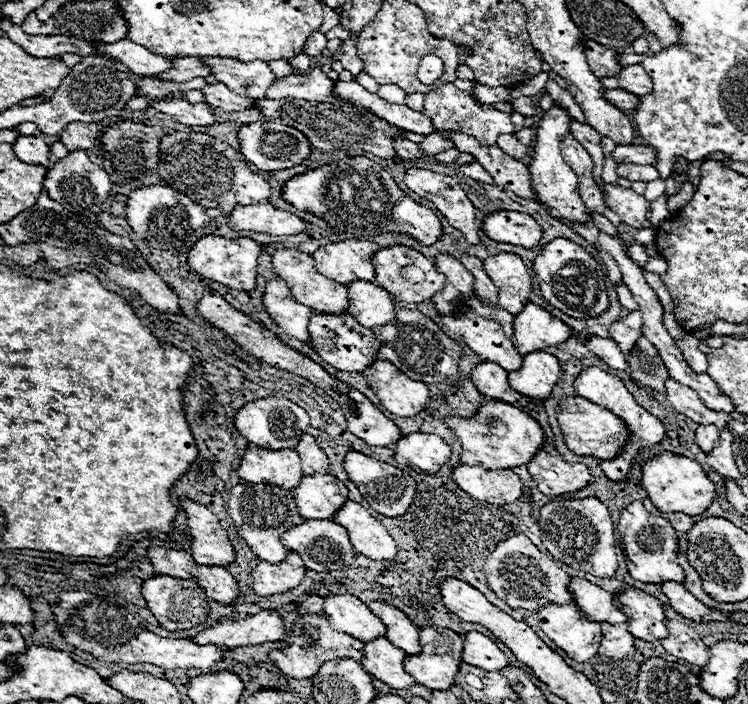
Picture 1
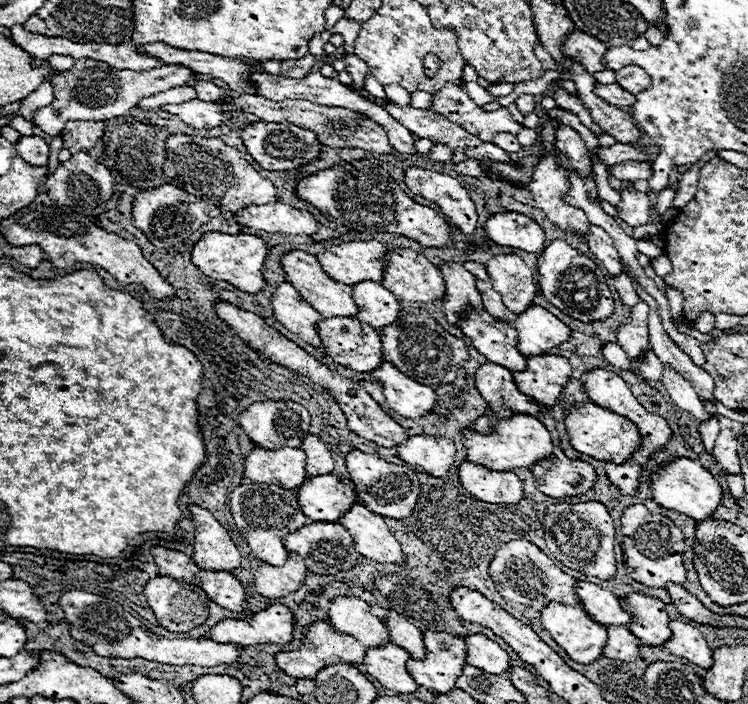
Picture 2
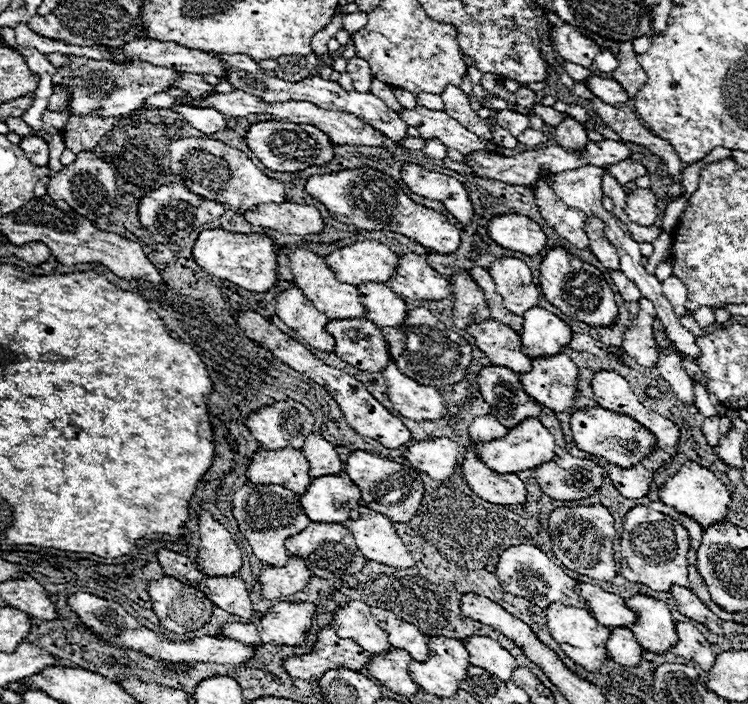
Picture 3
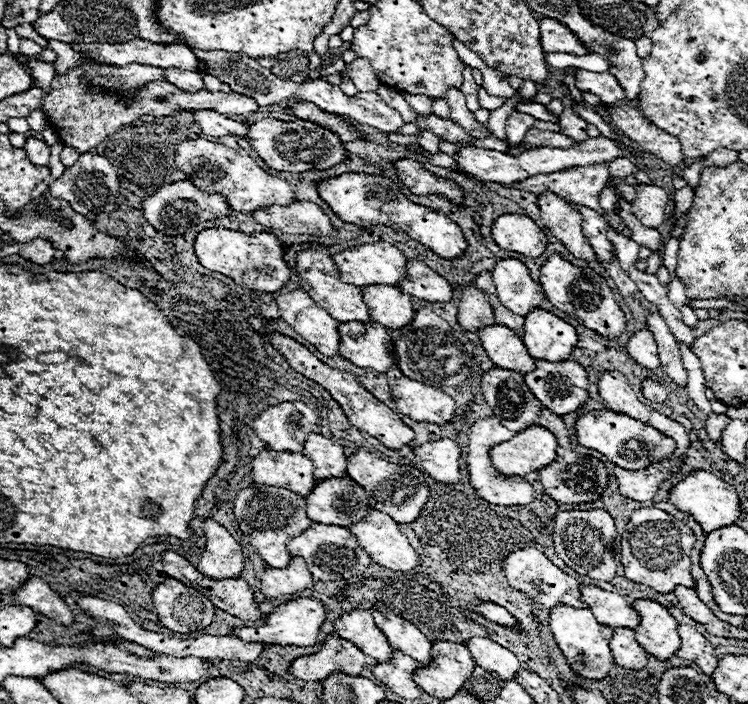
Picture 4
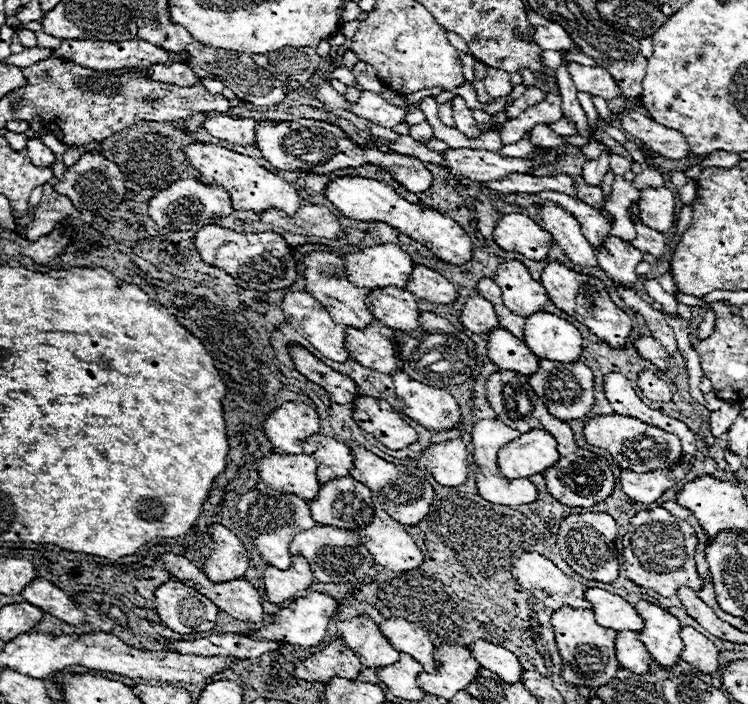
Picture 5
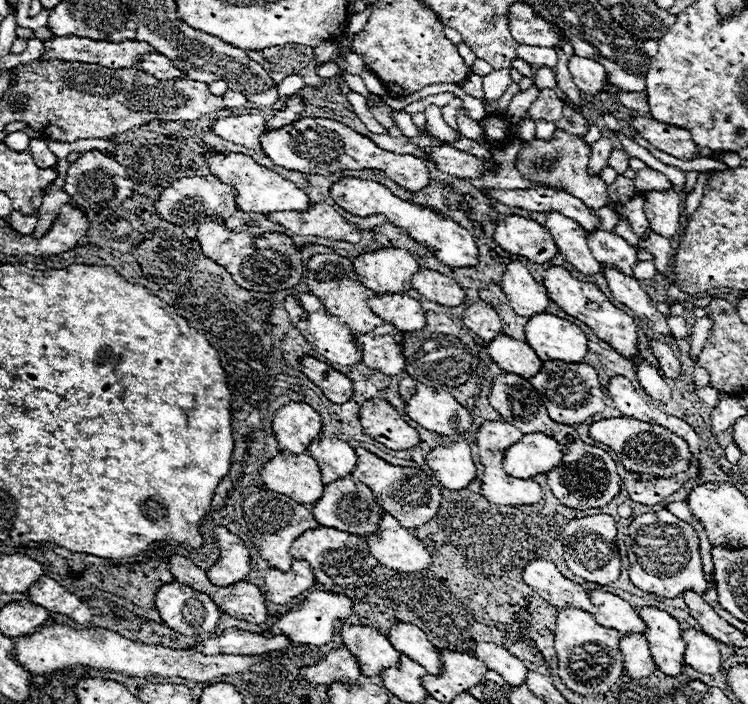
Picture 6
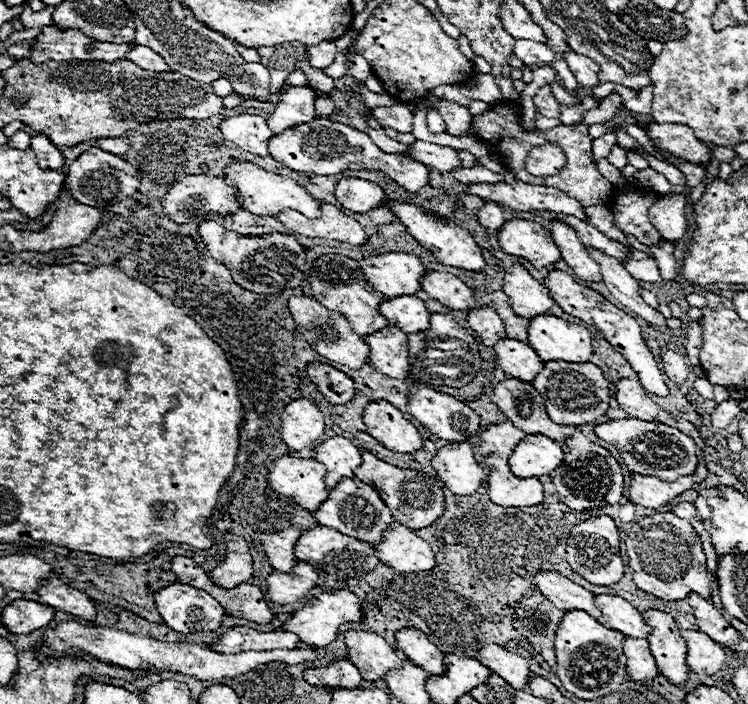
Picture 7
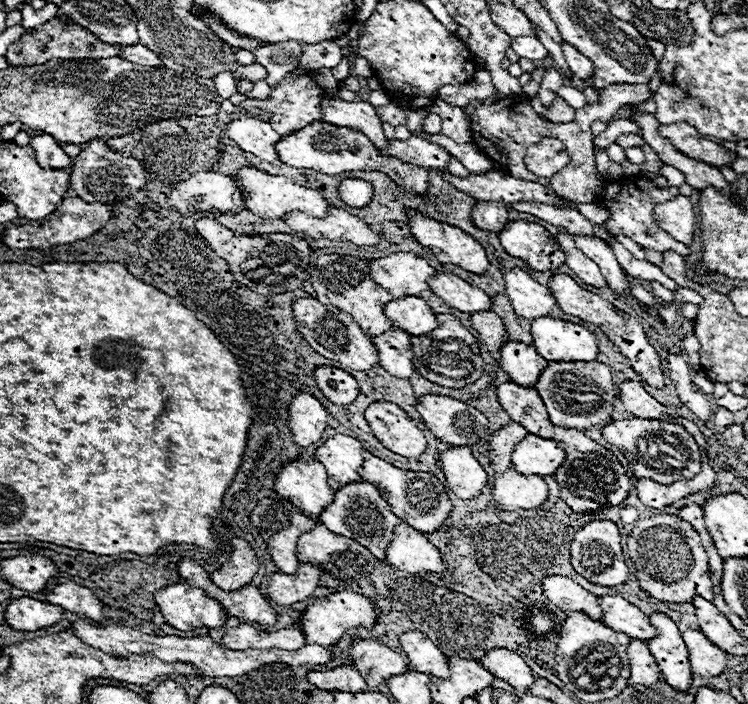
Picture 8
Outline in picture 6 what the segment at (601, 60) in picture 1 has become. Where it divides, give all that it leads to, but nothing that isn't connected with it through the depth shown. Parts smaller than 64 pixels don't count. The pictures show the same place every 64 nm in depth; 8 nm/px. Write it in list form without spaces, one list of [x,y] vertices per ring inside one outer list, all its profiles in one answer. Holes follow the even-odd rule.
[[[522,2],[510,8],[510,30],[514,40],[518,40],[520,44],[542,46],[542,48],[554,48],[562,38],[558,26],[546,22],[528,4]]]

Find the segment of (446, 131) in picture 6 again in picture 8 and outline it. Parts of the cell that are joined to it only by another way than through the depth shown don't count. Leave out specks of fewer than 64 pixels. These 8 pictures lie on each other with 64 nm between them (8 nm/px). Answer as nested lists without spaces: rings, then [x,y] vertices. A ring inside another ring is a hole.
[[[428,112],[426,120],[424,120],[424,130],[428,134],[440,134],[440,128],[442,128],[442,118],[434,112]]]

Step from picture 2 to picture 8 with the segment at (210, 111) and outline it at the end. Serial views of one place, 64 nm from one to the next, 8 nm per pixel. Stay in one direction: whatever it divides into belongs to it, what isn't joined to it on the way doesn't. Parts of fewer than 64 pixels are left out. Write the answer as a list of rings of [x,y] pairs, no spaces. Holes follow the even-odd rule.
[[[252,116],[232,120],[226,126],[226,134],[244,152],[252,152],[254,156],[266,162],[272,162],[274,158],[278,160],[278,154],[274,152],[274,144],[280,140],[280,134],[276,134],[268,122],[262,122]]]

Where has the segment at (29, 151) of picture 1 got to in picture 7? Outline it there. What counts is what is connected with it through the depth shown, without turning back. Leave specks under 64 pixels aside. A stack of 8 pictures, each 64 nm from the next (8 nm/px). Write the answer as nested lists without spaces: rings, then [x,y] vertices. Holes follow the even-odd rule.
[[[34,136],[30,148],[34,150],[40,168],[54,168],[54,170],[58,170],[58,168],[64,166],[62,152],[46,136]]]

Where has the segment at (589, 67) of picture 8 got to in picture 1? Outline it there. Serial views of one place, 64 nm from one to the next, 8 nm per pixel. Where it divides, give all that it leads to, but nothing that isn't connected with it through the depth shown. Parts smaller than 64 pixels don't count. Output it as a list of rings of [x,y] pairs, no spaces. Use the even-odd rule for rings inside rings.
[[[614,88],[614,90],[606,90],[606,98],[616,106],[616,108],[620,108],[620,110],[632,110],[632,112],[636,112],[636,108],[640,106],[640,100],[638,100],[638,96],[634,96],[634,94],[630,94],[630,92],[626,92],[626,90],[622,90],[622,88]]]

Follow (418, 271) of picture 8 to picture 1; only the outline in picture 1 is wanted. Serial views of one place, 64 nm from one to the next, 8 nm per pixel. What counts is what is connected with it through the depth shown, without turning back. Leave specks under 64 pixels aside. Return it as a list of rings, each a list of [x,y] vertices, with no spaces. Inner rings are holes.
[[[342,240],[320,246],[312,258],[314,268],[322,276],[330,276],[340,284],[350,280],[374,280],[374,266],[370,256],[380,246],[370,240]]]

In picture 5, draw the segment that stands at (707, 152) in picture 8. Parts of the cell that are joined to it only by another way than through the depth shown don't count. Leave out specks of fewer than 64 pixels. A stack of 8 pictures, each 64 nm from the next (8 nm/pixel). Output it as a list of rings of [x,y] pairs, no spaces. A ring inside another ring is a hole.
[[[636,110],[620,112],[618,120],[620,120],[620,128],[626,134],[638,138],[644,146],[648,146],[650,150],[654,150],[656,154],[668,160],[682,160],[690,154],[686,138],[680,132],[674,132],[662,124],[656,124],[654,120],[650,120],[648,116]]]

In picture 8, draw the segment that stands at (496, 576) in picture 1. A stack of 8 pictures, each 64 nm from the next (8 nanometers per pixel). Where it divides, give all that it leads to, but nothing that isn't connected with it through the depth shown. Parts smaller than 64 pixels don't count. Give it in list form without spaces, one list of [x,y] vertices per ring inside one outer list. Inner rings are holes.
[[[556,574],[546,576],[542,580],[542,592],[564,612],[582,610],[592,620],[602,620],[602,612],[596,602],[596,596],[586,592],[580,584],[576,584],[566,576],[556,576]]]

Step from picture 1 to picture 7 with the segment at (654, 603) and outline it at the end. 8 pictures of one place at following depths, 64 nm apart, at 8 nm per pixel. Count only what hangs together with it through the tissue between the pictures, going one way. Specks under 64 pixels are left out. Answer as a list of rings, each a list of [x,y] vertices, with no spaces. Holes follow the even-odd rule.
[[[646,610],[642,616],[652,628],[648,644],[660,674],[664,674],[674,684],[682,684],[688,678],[686,642],[680,636],[676,620],[660,610]]]

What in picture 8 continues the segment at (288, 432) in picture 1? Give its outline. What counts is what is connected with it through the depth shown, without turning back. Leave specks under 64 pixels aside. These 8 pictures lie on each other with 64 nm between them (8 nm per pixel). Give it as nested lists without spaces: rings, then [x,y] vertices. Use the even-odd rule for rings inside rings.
[[[296,396],[288,408],[288,428],[292,432],[292,440],[300,448],[318,442],[326,428],[326,416],[326,410],[314,396]]]

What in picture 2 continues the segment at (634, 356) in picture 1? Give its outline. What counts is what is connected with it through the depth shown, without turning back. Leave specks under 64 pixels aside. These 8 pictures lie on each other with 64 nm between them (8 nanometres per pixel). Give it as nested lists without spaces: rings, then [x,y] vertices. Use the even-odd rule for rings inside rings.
[[[648,350],[646,354],[644,354],[644,358],[640,358],[640,360],[636,360],[636,366],[638,366],[638,372],[640,372],[640,376],[644,378],[644,380],[662,380],[662,362],[658,360],[658,356],[652,352],[652,350]]]

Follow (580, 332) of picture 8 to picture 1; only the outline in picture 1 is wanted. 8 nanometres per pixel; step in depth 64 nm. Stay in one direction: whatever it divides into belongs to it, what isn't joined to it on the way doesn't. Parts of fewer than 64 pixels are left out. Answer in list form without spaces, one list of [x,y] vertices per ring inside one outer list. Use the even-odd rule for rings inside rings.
[[[526,302],[522,312],[514,316],[512,326],[512,342],[522,356],[542,350],[546,346],[558,346],[572,336],[572,328],[568,324],[532,302]]]

